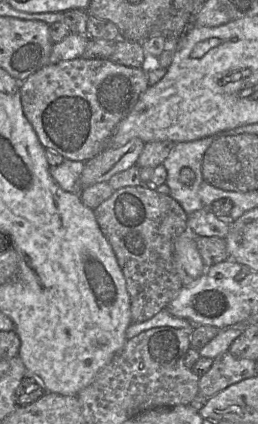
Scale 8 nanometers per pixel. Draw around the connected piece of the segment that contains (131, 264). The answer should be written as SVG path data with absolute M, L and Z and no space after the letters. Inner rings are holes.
M143 183L139 186L128 186L115 190L107 200L93 211L99 227L110 243L124 275L126 289L130 297L132 323L149 320L162 309L165 309L185 287L176 271L173 246L176 238L188 229L188 214L170 195L159 193Z

